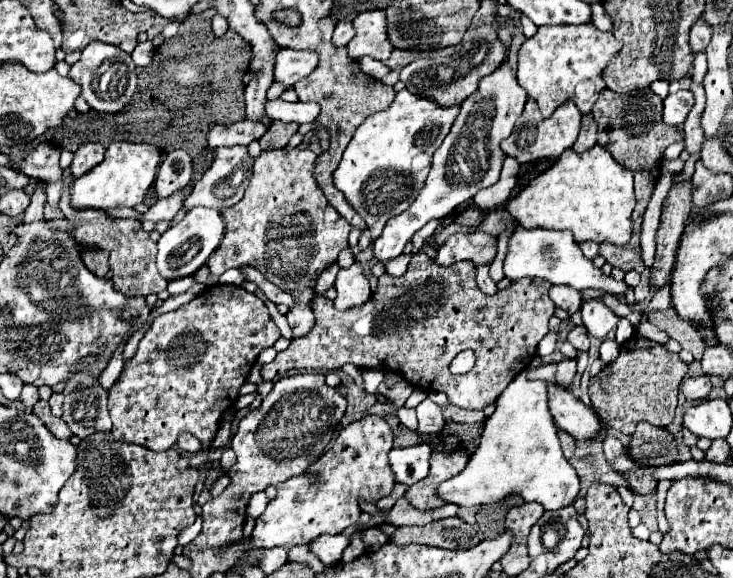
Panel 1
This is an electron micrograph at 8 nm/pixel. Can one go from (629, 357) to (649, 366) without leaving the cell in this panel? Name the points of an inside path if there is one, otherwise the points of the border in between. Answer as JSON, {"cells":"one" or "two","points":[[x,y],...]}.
{"cells":"one","points":[[641,357]]}

